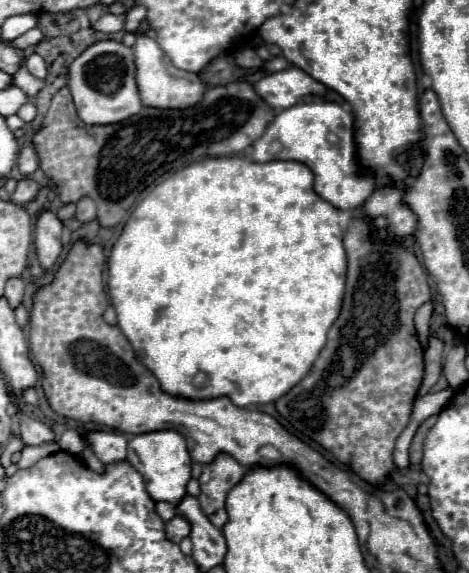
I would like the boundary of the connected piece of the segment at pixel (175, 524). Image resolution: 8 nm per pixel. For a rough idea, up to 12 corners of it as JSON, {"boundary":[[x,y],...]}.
{"boundary":[[184,516],[166,522],[166,534],[180,542],[190,534],[190,522]]}

